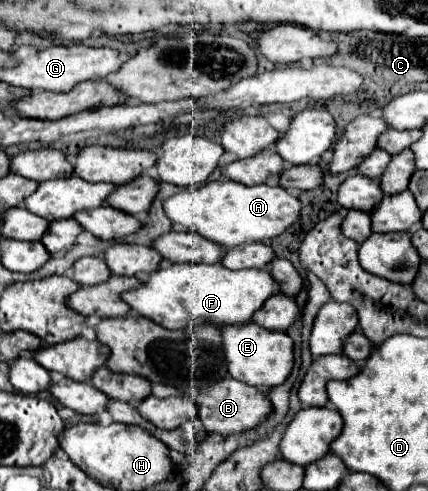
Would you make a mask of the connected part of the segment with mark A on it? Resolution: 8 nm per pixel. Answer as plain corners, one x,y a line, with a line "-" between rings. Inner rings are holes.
214,180
202,188
182,190
164,200
164,214
188,230
224,246
234,248
246,242
262,242
282,234
300,216
300,200
280,186
244,186
234,180

